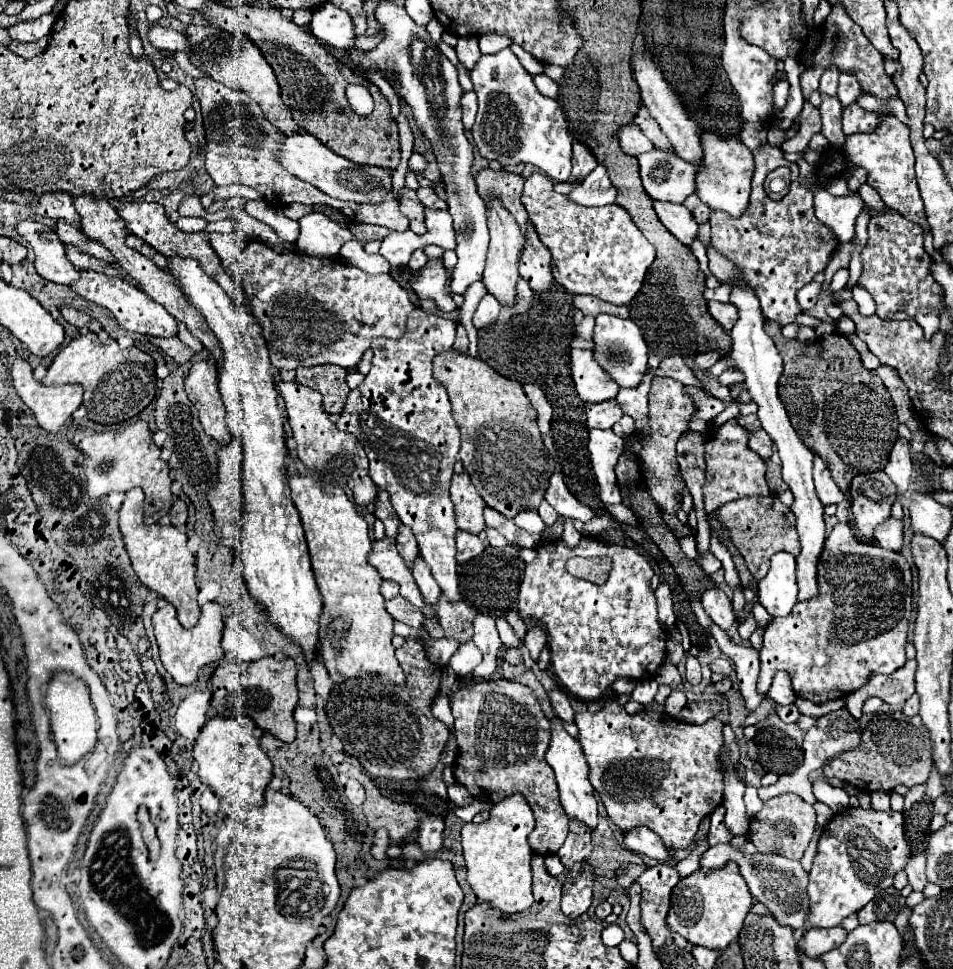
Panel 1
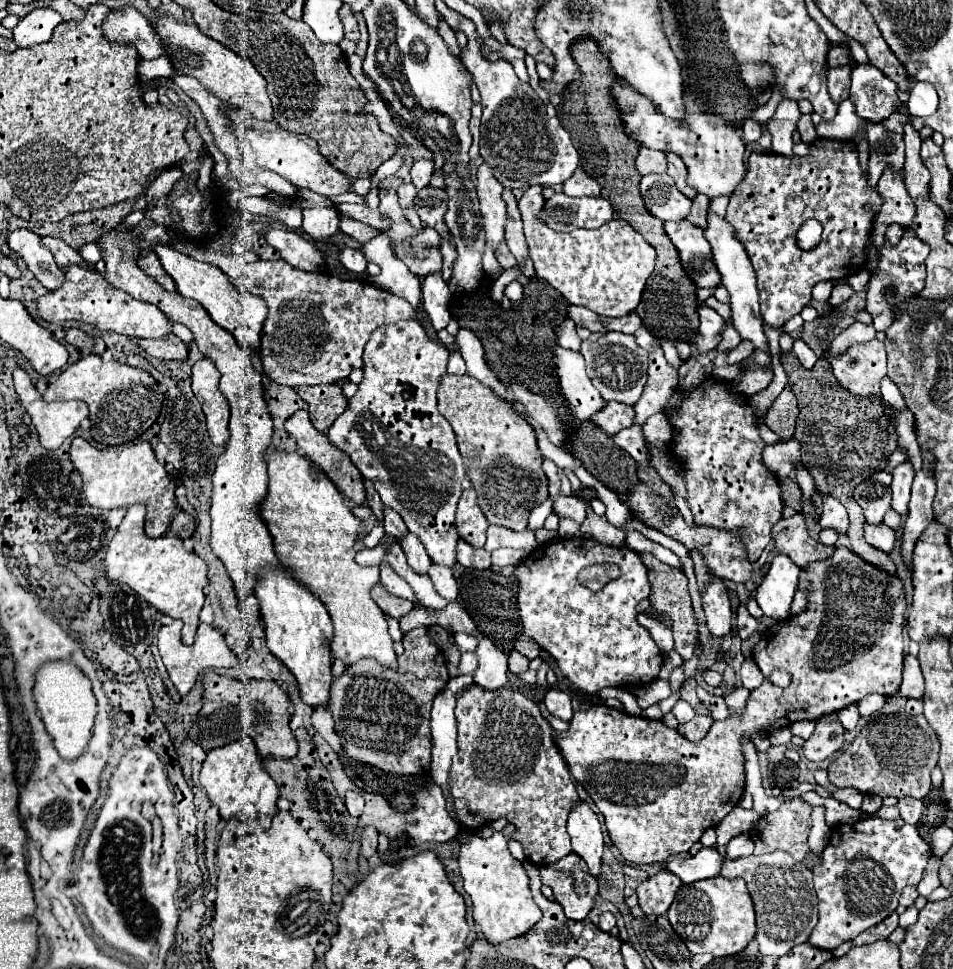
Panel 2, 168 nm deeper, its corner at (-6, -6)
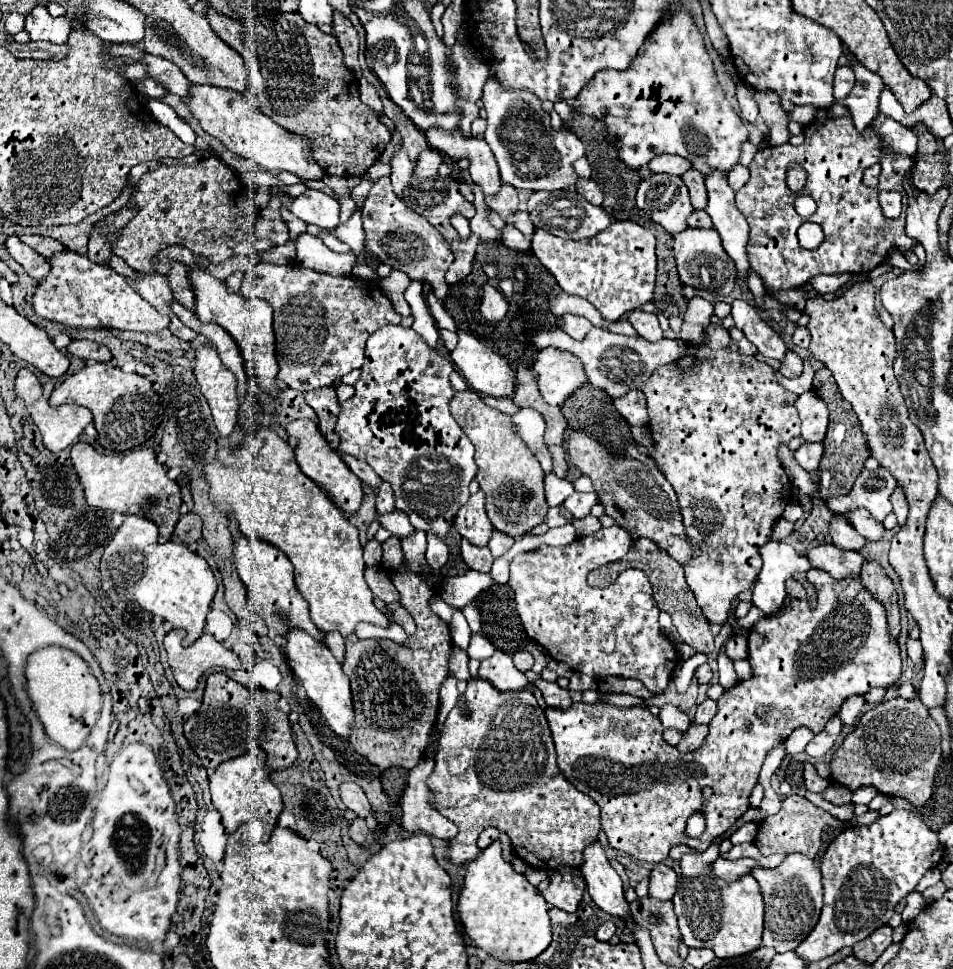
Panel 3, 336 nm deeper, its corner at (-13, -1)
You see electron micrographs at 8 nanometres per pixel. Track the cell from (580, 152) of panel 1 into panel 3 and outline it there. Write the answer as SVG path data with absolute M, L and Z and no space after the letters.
M578 178L576 182L576 192L580 196L584 196L588 202L592 202L594 206L602 204L602 190L594 180L586 180L586 178Z

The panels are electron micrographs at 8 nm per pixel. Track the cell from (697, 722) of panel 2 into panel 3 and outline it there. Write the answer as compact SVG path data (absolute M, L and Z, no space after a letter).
M706 724L690 726L690 728L688 728L688 732L684 732L684 736L682 736L682 740L680 740L680 744L678 744L676 748L678 748L680 752L696 750L696 748L704 742L706 734L708 734L708 726L706 726Z

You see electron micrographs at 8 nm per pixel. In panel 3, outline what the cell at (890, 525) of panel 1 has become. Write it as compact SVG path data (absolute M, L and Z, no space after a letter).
M856 508L856 510L848 510L844 514L840 514L842 518L848 518L848 524L852 524L858 534L862 534L866 540L880 540L884 534L884 526L880 522L876 522L868 510L864 508Z

